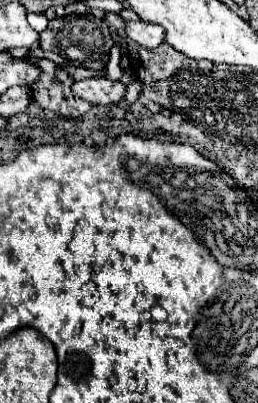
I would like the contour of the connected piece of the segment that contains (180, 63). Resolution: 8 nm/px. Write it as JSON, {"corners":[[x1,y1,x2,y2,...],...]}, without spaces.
{"corners":[[159,45,155,51,139,47,135,53,135,59,137,61,133,61,131,67,135,71,135,77,145,85,163,81,163,79,171,77,177,69,213,71,213,67,215,67,211,61,189,59,183,53,175,51,171,45]]}

